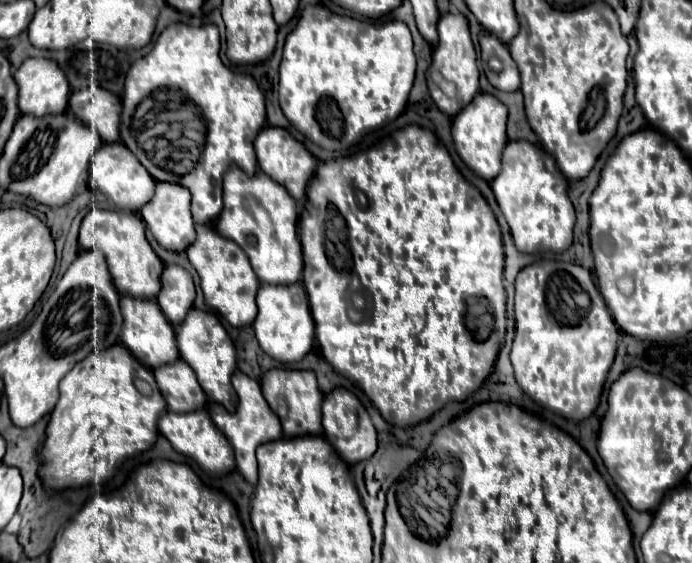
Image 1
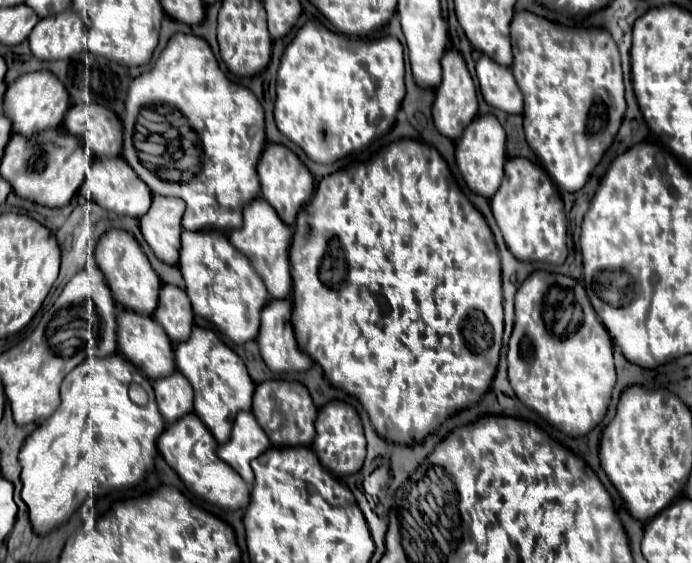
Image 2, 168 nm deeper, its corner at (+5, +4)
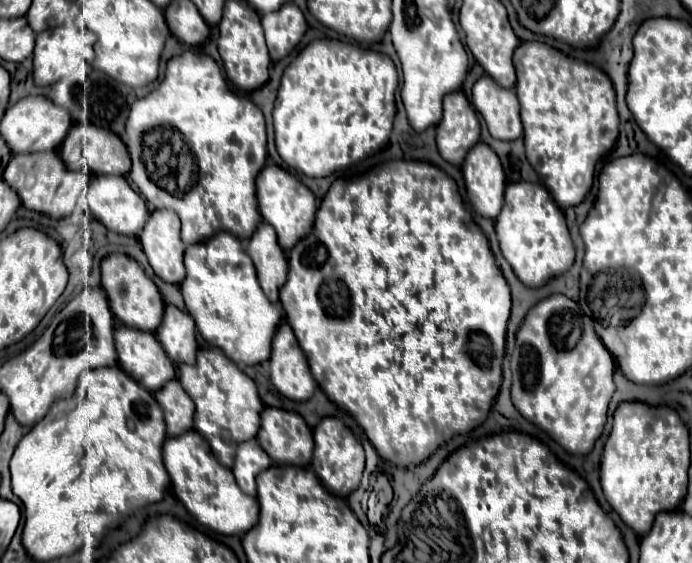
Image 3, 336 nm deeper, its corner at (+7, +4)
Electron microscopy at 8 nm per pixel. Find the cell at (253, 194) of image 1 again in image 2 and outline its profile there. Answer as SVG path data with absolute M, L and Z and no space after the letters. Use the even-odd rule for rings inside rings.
M256 198L244 208L244 226L230 232L230 242L252 262L254 270L264 278L266 288L274 300L284 300L284 296L290 296L292 276L288 248L292 242L292 228L278 218L274 208L266 200Z

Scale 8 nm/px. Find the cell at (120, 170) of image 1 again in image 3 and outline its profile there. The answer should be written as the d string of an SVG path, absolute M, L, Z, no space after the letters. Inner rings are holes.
M100 174L92 176L90 180L90 190L88 190L88 204L94 214L108 230L118 232L118 234L128 234L128 236L138 236L144 228L148 208L144 198L132 190L128 180L124 176L110 176L110 174Z

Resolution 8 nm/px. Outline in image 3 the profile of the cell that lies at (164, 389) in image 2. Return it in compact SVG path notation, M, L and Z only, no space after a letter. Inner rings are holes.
M176 378L170 380L164 388L160 388L154 396L164 412L168 436L180 436L182 432L192 428L194 402Z

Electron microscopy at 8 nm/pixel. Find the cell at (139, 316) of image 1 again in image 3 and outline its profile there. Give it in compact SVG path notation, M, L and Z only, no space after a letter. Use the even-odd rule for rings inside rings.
M120 324L114 332L114 342L116 342L116 352L118 352L118 364L120 368L134 376L134 380L138 380L138 384L142 384L146 390L158 390L162 388L162 384L166 384L168 380L172 380L176 376L176 366L174 362L166 356L164 348L160 346L158 338L152 332L144 332L138 328L130 328L126 324Z

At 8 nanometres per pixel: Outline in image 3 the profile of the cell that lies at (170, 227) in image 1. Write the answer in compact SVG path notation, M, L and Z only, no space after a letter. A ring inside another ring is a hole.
M170 210L150 212L148 222L140 232L140 242L154 272L170 284L180 284L186 270L182 264L184 244L180 240L178 214Z

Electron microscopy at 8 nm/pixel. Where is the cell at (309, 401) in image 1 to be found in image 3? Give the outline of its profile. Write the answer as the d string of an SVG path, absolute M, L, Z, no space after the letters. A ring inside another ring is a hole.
M264 406L260 414L258 442L274 464L308 466L314 450L312 430L298 412Z

